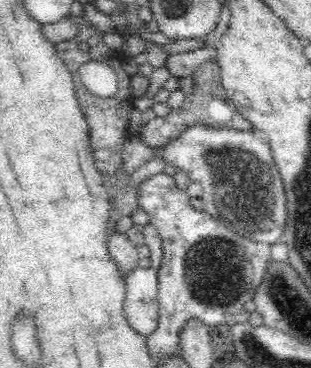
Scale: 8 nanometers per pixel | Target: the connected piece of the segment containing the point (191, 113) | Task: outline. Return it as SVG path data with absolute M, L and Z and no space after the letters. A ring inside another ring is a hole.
M218 61L204 62L201 66L191 72L191 76L180 76L179 84L183 93L186 93L186 102L181 107L175 107L174 110L167 114L167 127L160 129L163 140L168 133L171 138L177 137L185 128L192 125L211 125L211 127L227 127L231 129L253 130L252 125L241 115L232 101L228 98L224 91L221 67Z

